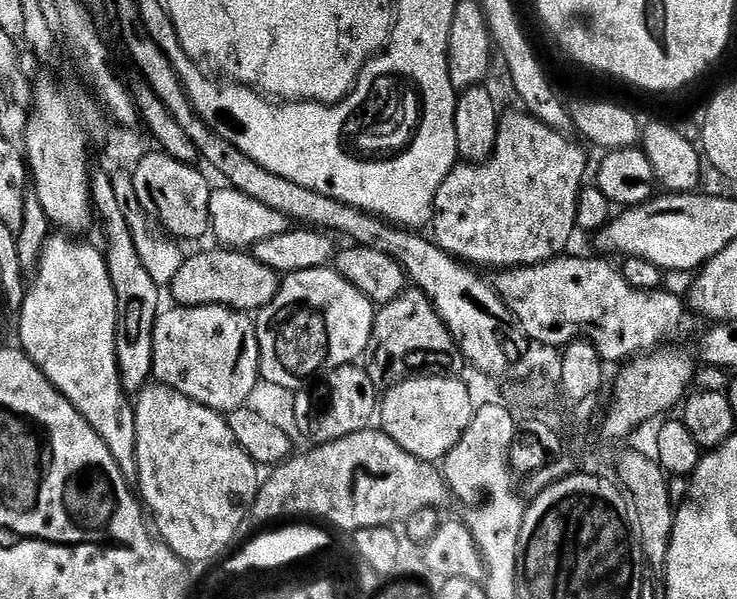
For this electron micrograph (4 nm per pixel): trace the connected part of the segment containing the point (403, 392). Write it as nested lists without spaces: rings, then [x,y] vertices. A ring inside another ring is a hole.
[[[413,376],[385,392],[378,404],[379,427],[418,460],[443,461],[472,421],[472,392],[456,376]]]

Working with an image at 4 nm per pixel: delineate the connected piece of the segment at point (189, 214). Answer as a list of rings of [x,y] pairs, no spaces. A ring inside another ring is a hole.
[[[152,150],[137,162],[131,173],[132,188],[144,211],[149,217],[164,223],[163,231],[169,237],[181,241],[196,240],[204,235],[207,237],[210,232],[210,198],[214,188],[208,185],[207,178],[198,169],[178,162],[162,151]]]

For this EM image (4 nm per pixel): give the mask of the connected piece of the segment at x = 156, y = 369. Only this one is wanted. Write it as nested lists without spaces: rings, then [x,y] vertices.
[[[172,306],[169,312],[161,311],[153,332],[152,374],[155,383],[178,390],[178,394],[186,394],[186,398],[207,408],[213,408],[215,412],[229,414],[236,408],[245,407],[250,398],[250,390],[254,390],[254,386],[262,378],[260,347],[253,317],[222,306]]]

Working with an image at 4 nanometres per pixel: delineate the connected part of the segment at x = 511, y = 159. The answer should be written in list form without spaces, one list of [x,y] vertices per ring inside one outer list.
[[[520,112],[501,119],[496,129],[496,145],[487,160],[480,164],[457,163],[437,191],[430,223],[434,243],[443,252],[472,266],[485,264],[491,270],[503,270],[553,260],[567,249],[570,234],[577,229],[576,207],[585,183],[588,156],[565,133],[555,132],[535,116]]]

